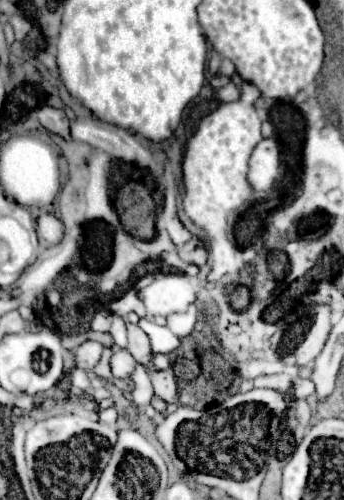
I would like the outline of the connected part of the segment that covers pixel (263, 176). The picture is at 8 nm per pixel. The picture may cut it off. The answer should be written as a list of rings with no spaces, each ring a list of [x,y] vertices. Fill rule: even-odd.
[[[273,137],[263,139],[249,159],[249,185],[253,191],[267,191],[279,177],[279,145]]]

